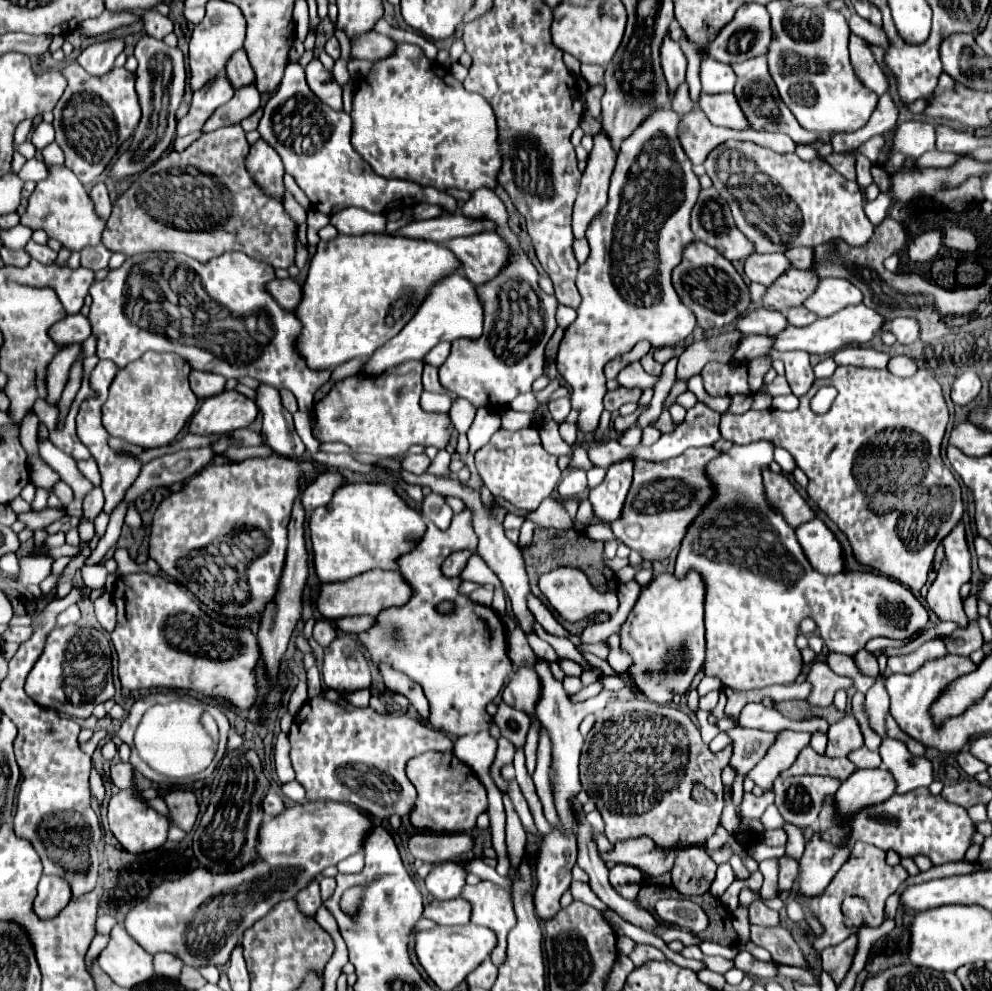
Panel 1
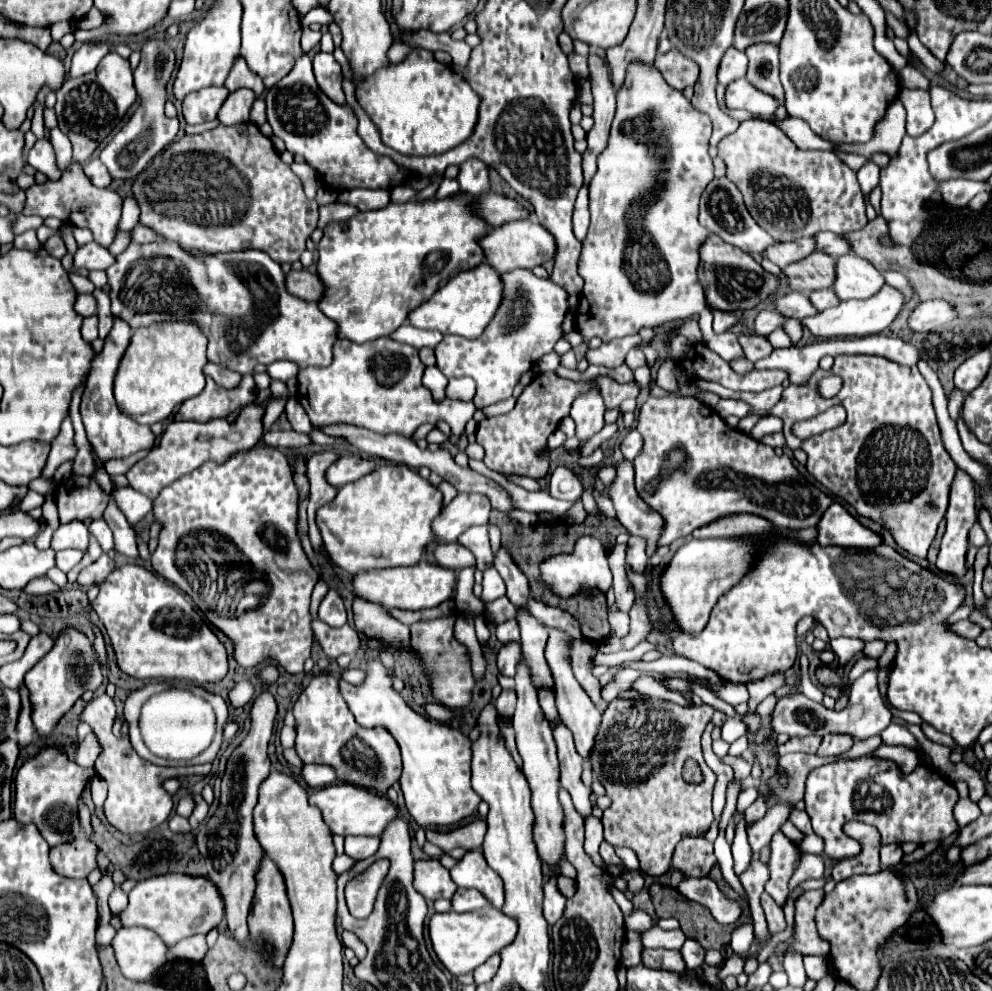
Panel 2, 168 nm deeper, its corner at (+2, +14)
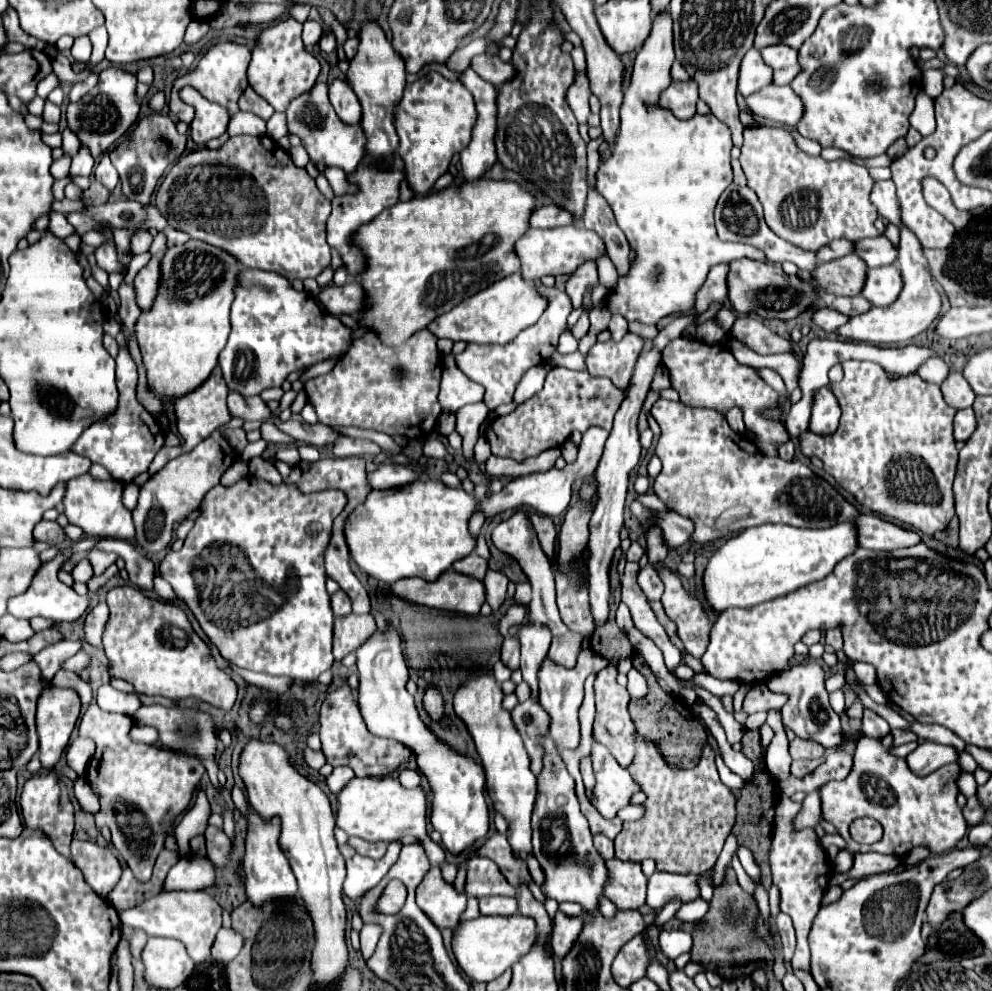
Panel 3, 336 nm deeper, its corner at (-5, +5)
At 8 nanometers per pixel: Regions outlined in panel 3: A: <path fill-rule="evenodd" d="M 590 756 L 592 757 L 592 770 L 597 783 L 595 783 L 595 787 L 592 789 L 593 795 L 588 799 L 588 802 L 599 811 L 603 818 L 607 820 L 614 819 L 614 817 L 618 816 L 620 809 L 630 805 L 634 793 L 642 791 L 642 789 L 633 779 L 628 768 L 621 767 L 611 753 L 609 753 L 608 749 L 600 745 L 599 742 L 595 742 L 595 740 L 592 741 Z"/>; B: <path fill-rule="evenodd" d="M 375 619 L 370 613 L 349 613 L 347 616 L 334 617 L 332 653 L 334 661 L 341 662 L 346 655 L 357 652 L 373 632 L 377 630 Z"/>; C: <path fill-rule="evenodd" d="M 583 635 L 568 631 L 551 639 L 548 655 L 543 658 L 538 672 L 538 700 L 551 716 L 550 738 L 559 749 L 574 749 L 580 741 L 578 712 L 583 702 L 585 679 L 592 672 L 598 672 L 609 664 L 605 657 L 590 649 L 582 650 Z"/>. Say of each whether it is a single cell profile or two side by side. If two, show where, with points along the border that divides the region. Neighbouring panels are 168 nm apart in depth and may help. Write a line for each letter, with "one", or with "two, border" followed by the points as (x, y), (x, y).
A: one
B: one
C: two, border (581, 649), (575, 664), (570, 668), (554, 662), (547, 656)

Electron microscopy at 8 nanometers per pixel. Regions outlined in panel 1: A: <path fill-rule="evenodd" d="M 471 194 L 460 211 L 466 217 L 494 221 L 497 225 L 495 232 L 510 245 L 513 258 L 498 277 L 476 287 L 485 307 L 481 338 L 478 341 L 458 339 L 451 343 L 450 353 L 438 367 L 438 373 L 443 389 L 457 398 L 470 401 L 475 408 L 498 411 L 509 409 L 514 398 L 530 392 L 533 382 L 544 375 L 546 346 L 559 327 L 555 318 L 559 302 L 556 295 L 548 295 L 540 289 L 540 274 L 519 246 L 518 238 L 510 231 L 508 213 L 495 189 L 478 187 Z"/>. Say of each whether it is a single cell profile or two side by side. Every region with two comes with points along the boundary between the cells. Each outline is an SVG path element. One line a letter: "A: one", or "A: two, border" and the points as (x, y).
A: one

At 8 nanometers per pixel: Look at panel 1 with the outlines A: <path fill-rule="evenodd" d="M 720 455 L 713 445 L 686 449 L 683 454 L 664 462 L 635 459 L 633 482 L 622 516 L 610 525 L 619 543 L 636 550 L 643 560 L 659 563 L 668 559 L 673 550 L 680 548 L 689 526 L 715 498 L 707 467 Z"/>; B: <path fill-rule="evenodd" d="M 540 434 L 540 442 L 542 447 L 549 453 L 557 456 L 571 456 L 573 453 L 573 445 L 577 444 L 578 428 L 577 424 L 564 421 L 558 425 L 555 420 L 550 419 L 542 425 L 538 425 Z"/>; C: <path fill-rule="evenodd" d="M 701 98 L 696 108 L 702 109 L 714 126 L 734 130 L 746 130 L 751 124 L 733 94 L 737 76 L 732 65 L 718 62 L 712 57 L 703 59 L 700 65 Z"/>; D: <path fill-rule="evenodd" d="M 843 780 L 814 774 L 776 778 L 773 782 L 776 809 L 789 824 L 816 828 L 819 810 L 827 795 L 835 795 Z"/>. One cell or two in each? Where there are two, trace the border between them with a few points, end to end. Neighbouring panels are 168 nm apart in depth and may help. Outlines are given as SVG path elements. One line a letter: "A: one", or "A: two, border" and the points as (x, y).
A: one
B: two, border (559, 425), (558, 432), (560, 437), (572, 446)
C: two, border (732, 92), (717, 93), (702, 93)
D: one

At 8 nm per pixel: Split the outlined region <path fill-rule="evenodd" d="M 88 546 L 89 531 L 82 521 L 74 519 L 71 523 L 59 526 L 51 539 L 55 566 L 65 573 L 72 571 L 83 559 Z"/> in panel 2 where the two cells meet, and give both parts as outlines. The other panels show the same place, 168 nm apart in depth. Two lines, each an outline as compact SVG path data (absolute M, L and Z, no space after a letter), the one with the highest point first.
M74 519L71 523L61 525L54 531L51 539L51 549L60 551L65 549L87 550L89 546L89 531L84 523Z
M65 549L55 551L55 566L62 572L69 572L78 565L84 557L84 550L81 549Z

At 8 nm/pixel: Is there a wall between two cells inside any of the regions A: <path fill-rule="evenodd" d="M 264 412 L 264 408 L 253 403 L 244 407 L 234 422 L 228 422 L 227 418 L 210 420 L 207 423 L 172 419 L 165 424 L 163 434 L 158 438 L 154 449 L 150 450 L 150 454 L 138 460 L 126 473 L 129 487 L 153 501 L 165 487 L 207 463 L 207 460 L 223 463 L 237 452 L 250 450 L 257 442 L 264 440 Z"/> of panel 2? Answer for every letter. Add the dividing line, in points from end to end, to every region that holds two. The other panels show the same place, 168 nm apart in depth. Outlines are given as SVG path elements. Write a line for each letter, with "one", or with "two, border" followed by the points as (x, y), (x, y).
A: one

